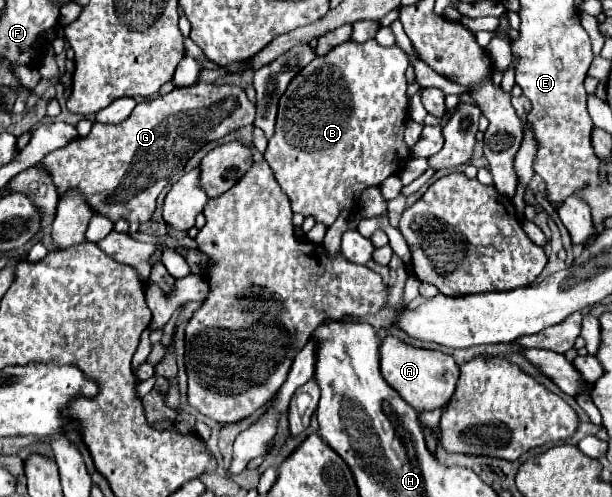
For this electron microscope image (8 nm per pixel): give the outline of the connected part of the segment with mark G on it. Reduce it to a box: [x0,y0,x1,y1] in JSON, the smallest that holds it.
[37,82,255,224]

